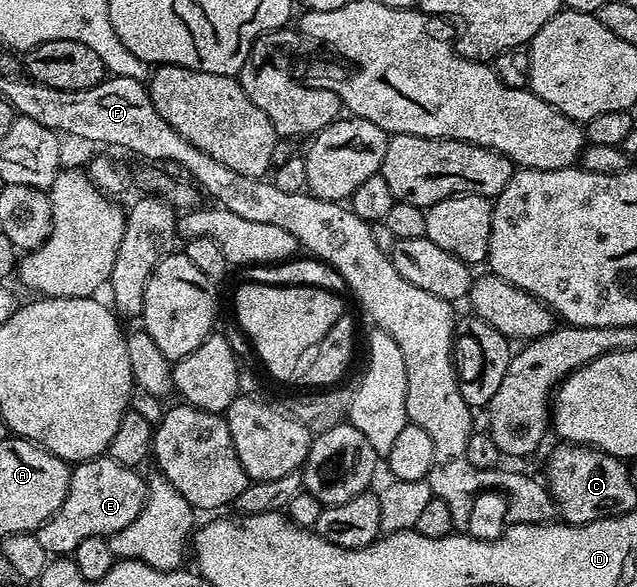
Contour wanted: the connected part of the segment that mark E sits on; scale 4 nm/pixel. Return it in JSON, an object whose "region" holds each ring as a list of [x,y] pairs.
{"region":[[[108,457],[76,464],[69,473],[69,488],[63,505],[59,505],[57,512],[35,532],[39,545],[43,545],[51,557],[69,557],[86,537],[108,537],[126,529],[145,507],[147,483],[143,475],[141,479],[141,473]]]}

